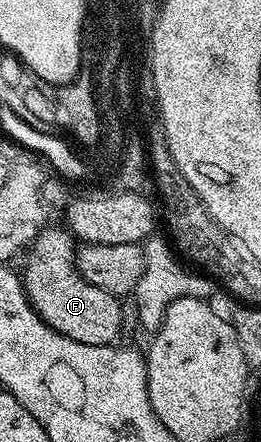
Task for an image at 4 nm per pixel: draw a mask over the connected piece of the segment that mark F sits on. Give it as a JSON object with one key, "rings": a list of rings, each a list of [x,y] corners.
{"rings":[[[44,227],[30,245],[27,269],[22,269],[23,289],[33,310],[54,332],[85,342],[89,346],[115,344],[123,328],[123,308],[120,297],[109,294],[81,278],[75,265],[77,240],[66,227]]]}

